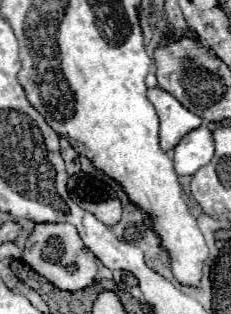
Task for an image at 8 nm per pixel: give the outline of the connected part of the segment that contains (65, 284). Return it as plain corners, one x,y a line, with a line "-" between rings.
67,222
37,224
25,242
21,260
25,264
29,264
35,272
45,276
59,290
69,290
69,292
91,286
95,282
95,274
97,274
97,258
85,248
75,226
67,224

